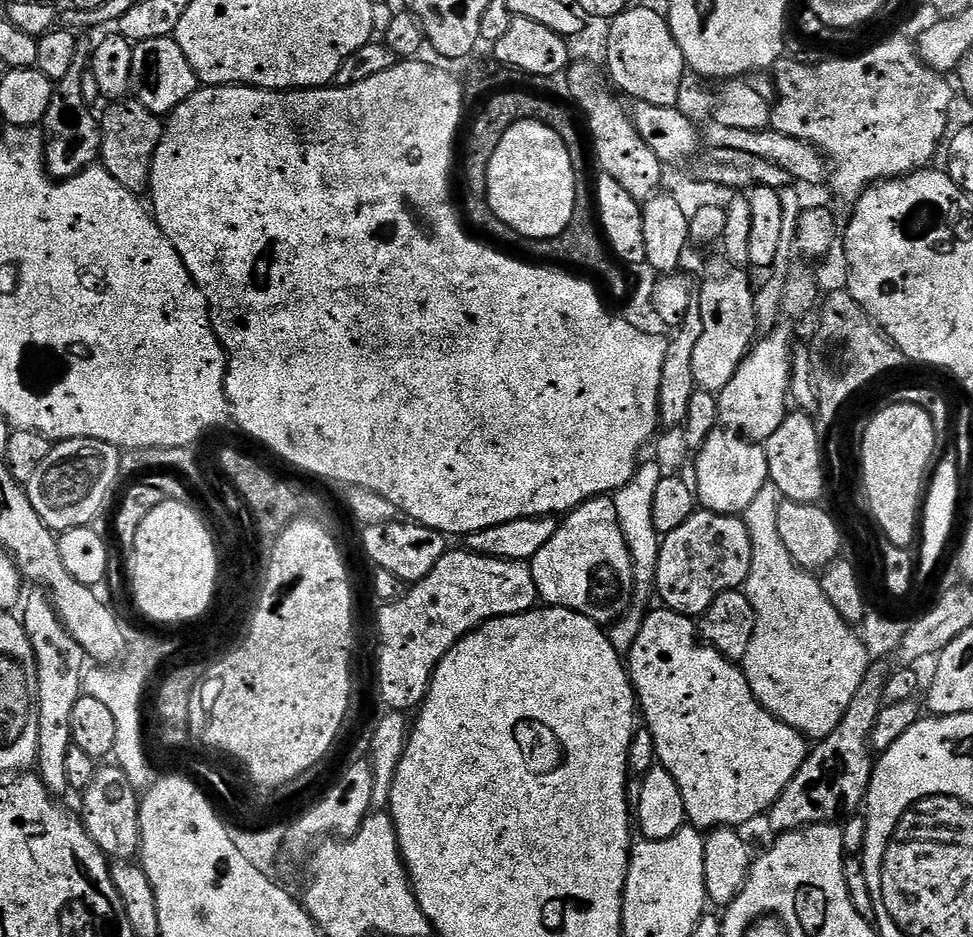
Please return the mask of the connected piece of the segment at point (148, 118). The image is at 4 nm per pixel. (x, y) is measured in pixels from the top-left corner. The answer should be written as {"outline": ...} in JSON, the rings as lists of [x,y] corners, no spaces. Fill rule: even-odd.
{"outline":[[[121,98],[107,106],[109,108],[98,116],[101,128],[99,163],[110,174],[110,178],[114,178],[114,182],[122,182],[126,190],[143,197],[149,191],[152,159],[164,136],[165,121],[146,110],[146,106],[142,106],[142,102],[135,98]]]}

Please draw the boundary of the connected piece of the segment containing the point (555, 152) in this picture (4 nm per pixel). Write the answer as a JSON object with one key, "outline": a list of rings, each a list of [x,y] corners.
{"outline":[[[540,118],[519,120],[502,134],[502,142],[490,158],[486,199],[494,214],[521,238],[554,238],[566,230],[578,206],[576,176],[578,169],[570,162],[564,140],[555,128]]]}

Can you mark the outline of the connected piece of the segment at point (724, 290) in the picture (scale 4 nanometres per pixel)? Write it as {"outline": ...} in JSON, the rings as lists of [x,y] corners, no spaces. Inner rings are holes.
{"outline":[[[717,258],[705,266],[704,281],[698,284],[703,331],[694,348],[693,382],[696,388],[705,388],[707,392],[718,394],[728,385],[758,336],[756,293],[751,278],[744,271],[739,264]]]}

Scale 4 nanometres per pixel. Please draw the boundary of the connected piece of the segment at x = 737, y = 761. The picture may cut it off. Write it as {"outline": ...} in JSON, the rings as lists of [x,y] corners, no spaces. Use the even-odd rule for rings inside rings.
{"outline":[[[663,606],[657,607],[657,609],[657,612],[654,612],[654,610],[649,611],[644,617],[638,638],[635,639],[633,649],[630,650],[626,657],[628,677],[632,679],[632,689],[636,691],[636,699],[639,711],[642,713],[643,723],[653,736],[653,745],[656,747],[655,759],[658,761],[659,767],[664,768],[671,774],[674,782],[678,782],[678,790],[682,790],[684,815],[691,827],[701,830],[715,830],[748,824],[755,816],[763,817],[782,794],[782,790],[786,790],[786,786],[792,781],[796,771],[804,765],[805,760],[808,758],[809,741],[801,736],[798,730],[786,726],[786,722],[774,718],[760,705],[758,698],[754,698],[754,694],[746,682],[743,667],[727,660],[717,648],[713,648],[698,639],[698,624],[693,617],[672,612],[669,608]]]}

